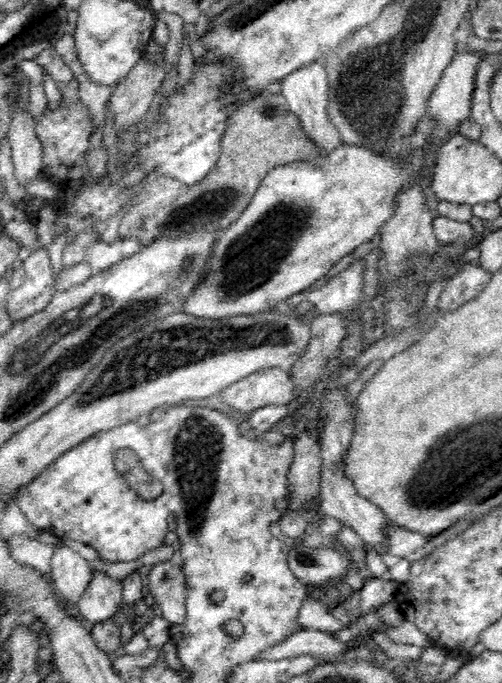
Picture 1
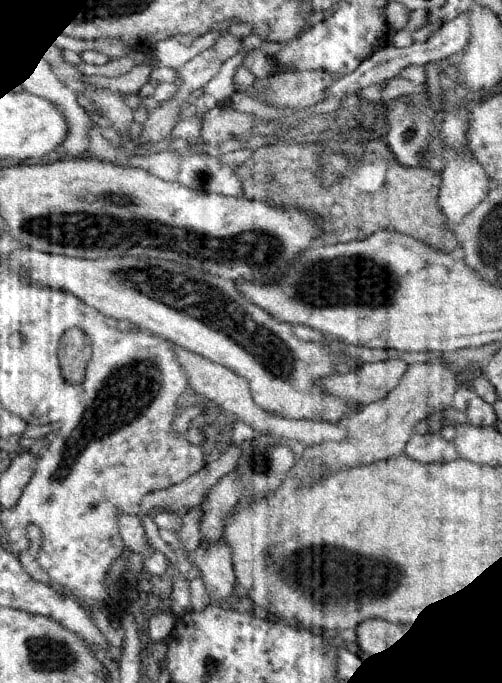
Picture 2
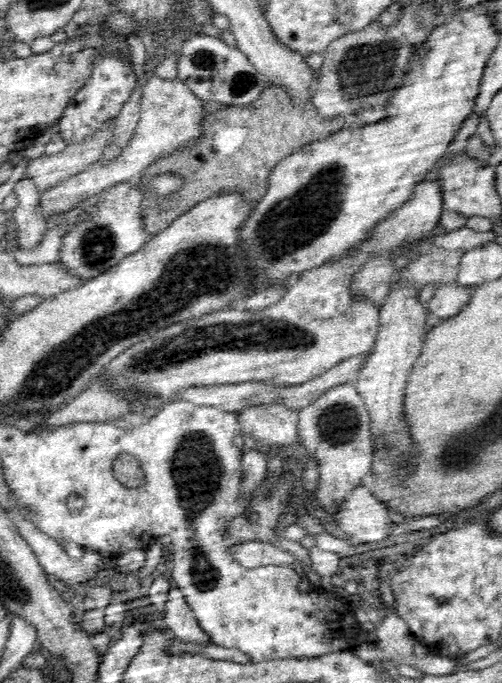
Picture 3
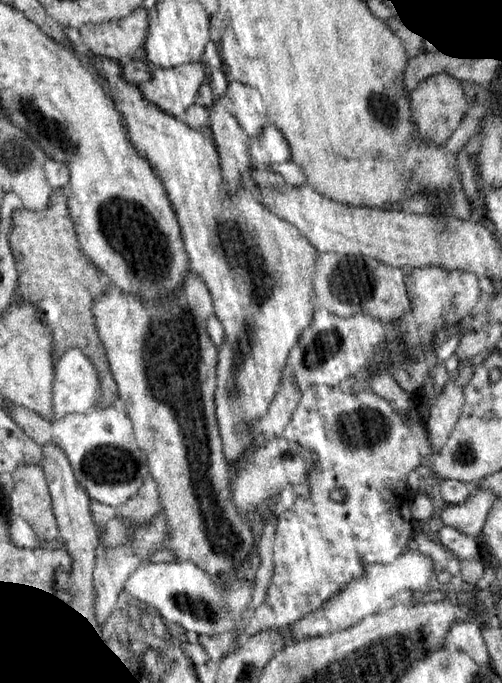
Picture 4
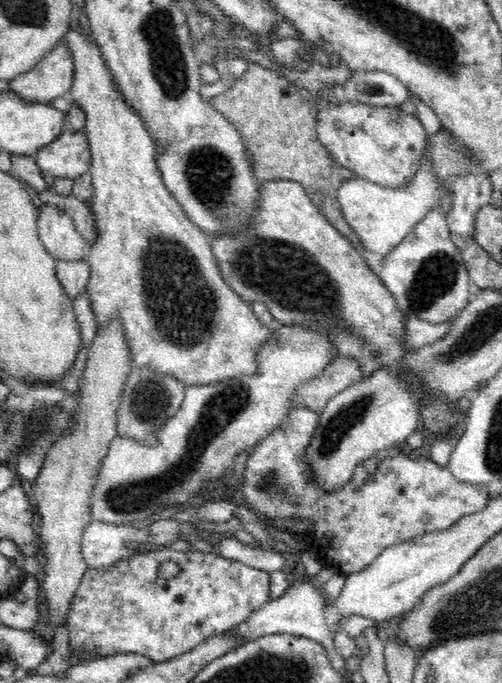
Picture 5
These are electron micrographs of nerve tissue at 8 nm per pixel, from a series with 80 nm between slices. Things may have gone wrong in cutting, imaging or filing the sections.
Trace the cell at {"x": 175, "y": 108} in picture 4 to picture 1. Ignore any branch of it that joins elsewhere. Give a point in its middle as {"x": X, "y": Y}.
{"x": 465, "y": 173}

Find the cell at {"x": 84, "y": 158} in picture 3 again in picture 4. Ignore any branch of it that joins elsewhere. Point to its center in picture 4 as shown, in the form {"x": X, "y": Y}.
{"x": 29, "y": 500}

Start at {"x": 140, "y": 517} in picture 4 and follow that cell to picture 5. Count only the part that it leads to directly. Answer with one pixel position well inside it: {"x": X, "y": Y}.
{"x": 417, "y": 332}

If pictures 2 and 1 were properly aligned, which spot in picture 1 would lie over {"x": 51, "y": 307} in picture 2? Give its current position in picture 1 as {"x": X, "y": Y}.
{"x": 82, "y": 453}

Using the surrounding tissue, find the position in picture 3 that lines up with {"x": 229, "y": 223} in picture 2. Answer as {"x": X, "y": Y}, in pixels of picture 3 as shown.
{"x": 153, "y": 270}

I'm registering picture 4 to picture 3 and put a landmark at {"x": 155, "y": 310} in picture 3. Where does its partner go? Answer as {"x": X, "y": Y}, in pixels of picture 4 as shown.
{"x": 193, "y": 424}

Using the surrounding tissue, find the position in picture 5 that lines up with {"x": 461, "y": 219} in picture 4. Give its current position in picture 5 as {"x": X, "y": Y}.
{"x": 40, "y": 464}

